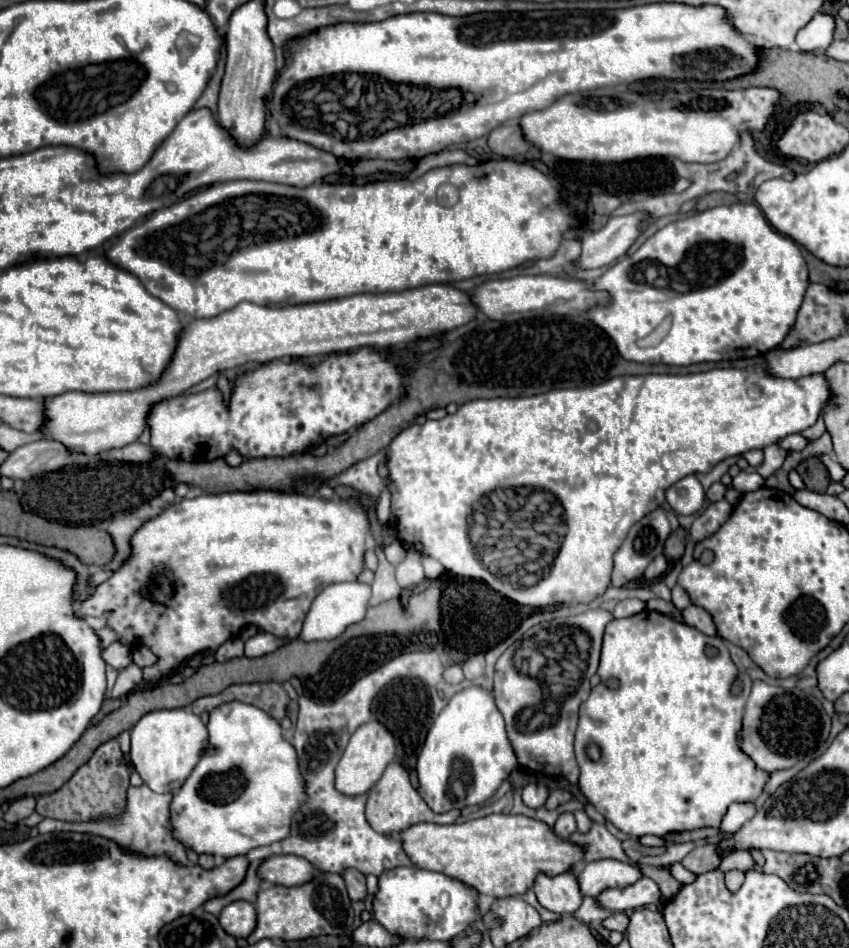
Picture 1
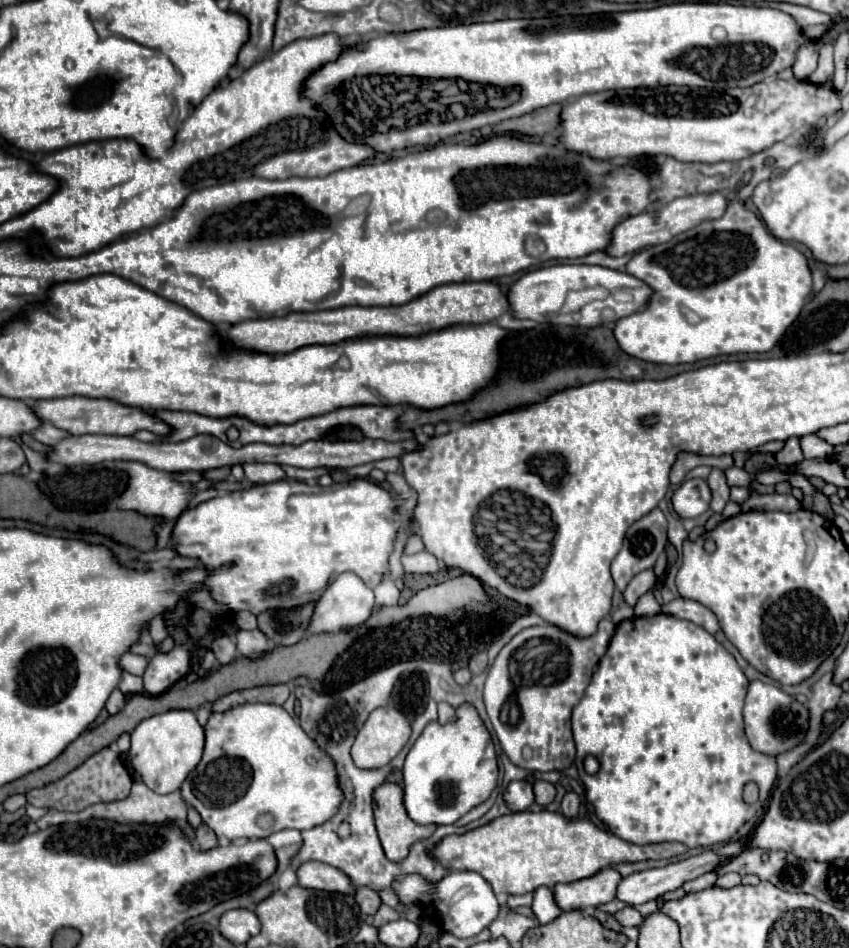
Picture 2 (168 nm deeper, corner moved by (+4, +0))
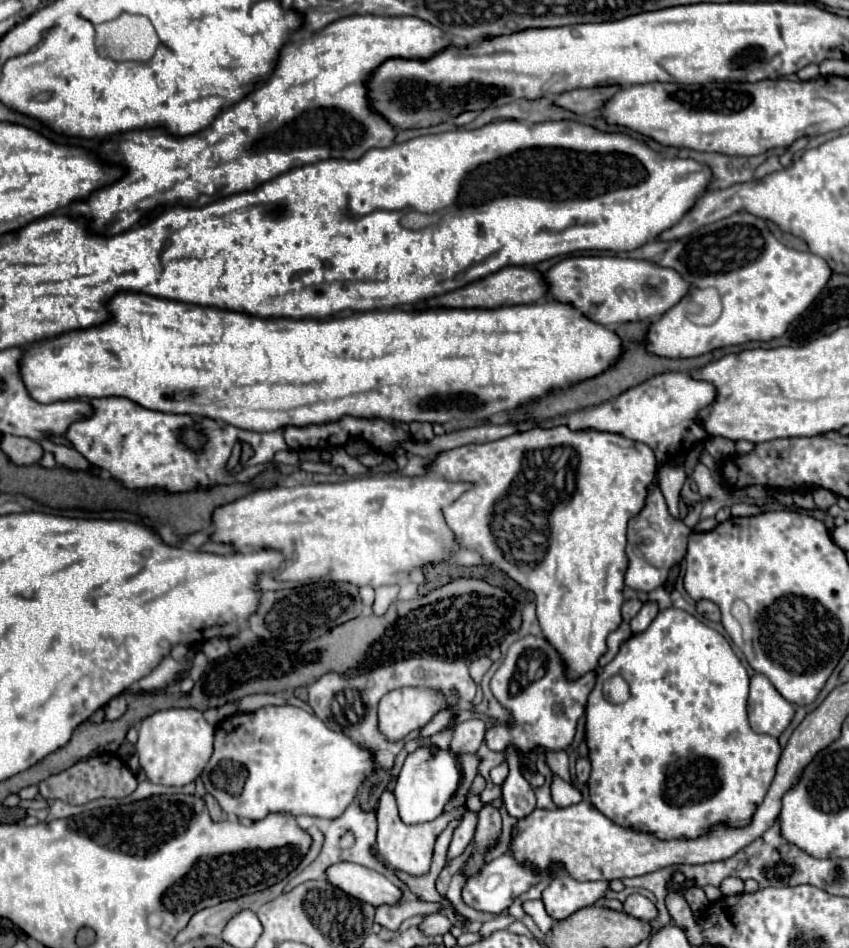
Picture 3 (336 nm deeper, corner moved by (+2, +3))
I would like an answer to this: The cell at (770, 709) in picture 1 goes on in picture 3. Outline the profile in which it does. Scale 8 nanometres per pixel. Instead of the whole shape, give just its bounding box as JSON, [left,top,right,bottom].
[748,673,794,737]

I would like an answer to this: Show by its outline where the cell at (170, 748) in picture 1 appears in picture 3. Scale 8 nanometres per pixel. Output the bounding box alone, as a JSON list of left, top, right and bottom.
[136,709,214,787]

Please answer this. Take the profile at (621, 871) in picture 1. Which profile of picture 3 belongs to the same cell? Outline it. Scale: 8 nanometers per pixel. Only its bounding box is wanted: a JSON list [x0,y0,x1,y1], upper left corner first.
[542,873,610,919]

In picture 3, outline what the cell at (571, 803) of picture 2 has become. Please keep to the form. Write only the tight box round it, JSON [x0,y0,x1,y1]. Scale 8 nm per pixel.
[576,759,590,783]

